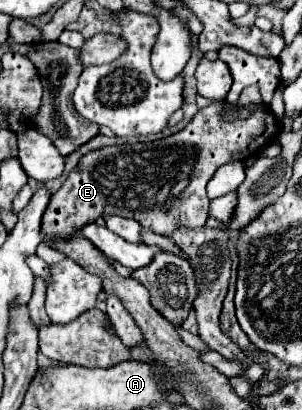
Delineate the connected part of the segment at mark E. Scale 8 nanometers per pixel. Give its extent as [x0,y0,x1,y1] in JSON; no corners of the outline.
[43,102,279,238]

